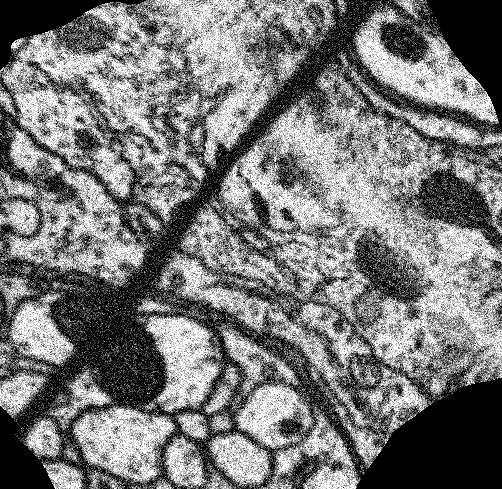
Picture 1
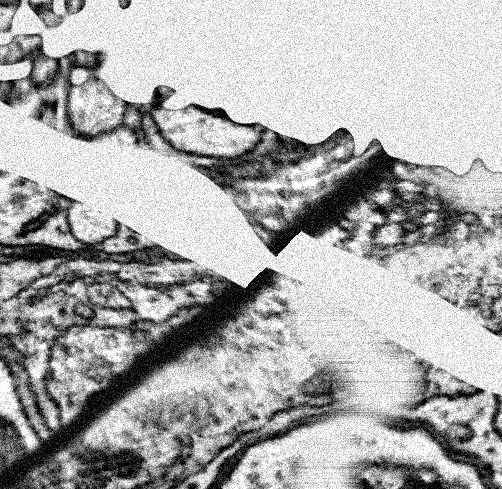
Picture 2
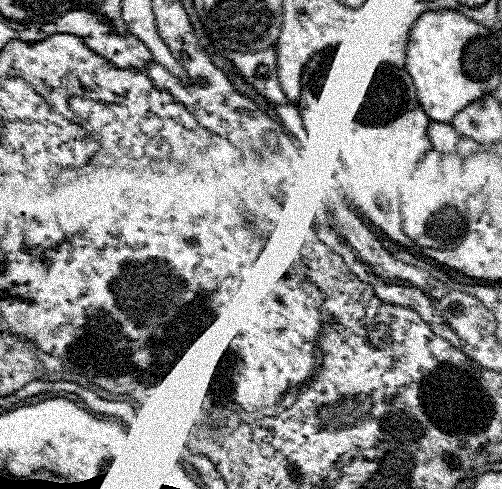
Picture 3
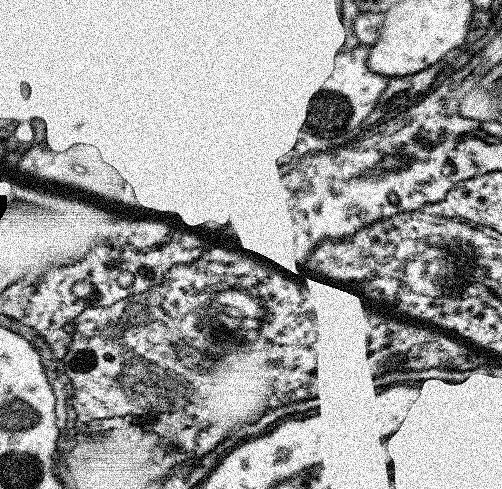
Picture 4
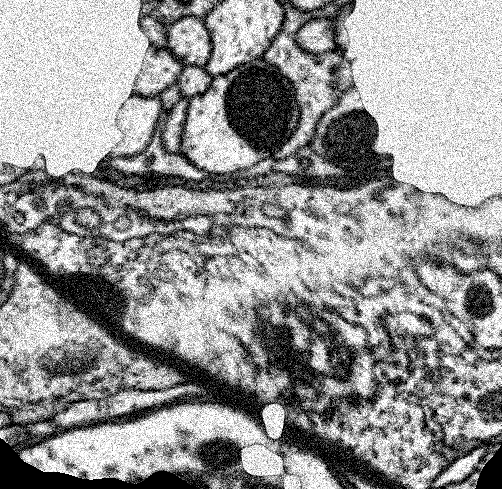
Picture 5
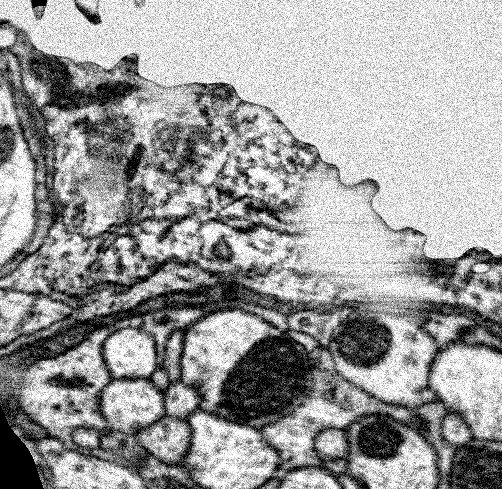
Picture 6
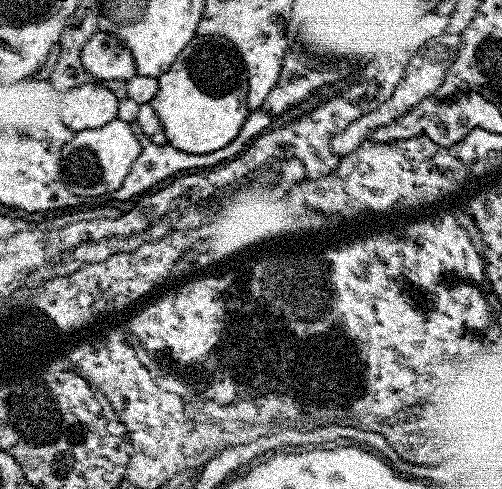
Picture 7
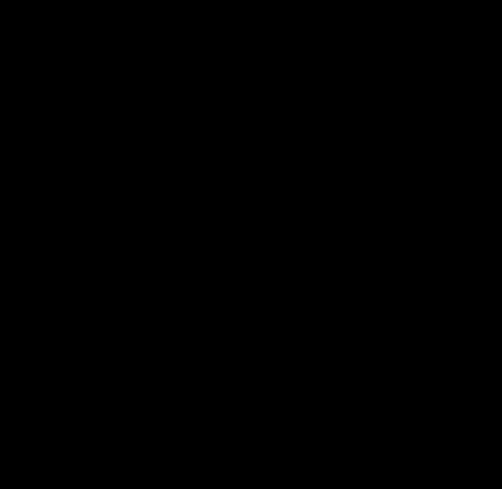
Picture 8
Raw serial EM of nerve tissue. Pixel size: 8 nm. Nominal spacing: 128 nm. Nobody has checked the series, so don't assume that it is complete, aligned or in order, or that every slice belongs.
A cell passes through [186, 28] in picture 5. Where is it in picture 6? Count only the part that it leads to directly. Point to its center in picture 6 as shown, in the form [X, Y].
[167, 440]

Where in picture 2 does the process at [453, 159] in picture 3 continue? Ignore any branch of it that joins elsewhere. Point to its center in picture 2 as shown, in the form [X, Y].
[133, 119]

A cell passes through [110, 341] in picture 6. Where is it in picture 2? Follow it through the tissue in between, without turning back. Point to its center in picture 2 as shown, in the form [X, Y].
[91, 221]

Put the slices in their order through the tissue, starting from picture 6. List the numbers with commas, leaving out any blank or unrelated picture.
6, 4, 2, 5, 1, 3, 7

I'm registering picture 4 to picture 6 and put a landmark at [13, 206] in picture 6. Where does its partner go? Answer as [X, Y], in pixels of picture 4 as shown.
[30, 374]

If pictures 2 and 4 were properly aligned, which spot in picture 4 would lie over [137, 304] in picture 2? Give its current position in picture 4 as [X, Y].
[125, 267]

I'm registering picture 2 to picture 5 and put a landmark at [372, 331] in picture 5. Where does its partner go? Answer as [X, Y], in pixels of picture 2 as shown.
[371, 207]

